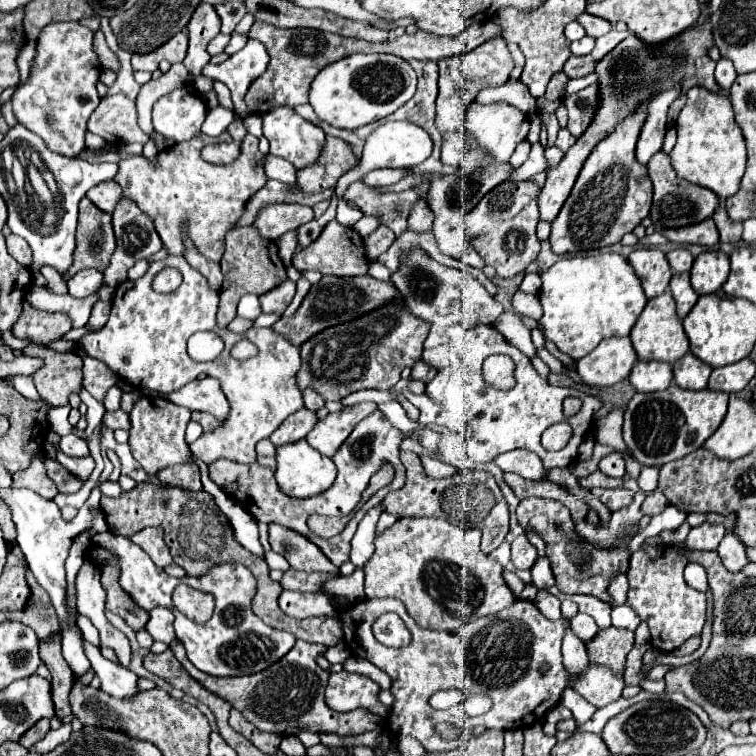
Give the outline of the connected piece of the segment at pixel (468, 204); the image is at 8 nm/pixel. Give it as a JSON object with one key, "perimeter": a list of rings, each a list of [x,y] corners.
{"perimeter":[[[481,155],[481,167],[477,171],[463,171],[463,175],[451,173],[447,177],[431,181],[427,201],[429,201],[431,211],[435,213],[433,235],[435,235],[435,241],[441,249],[441,253],[445,253],[449,257],[457,257],[457,261],[477,267],[477,269],[485,267],[485,261],[479,257],[479,253],[471,247],[469,239],[465,237],[465,213],[469,213],[487,191],[491,191],[495,185],[507,181],[509,171],[511,171],[509,163],[489,163],[489,159],[485,159],[485,155]]]}

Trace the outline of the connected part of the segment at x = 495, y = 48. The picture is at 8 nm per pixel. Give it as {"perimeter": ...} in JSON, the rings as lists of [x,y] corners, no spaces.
{"perimeter":[[[497,37],[465,55],[439,59],[437,67],[439,67],[439,97],[437,97],[435,125],[441,133],[445,133],[445,131],[465,131],[463,121],[465,121],[465,111],[469,103],[475,101],[481,89],[503,85],[509,79],[509,73],[515,67],[515,63],[511,59],[511,53],[505,41]]]}

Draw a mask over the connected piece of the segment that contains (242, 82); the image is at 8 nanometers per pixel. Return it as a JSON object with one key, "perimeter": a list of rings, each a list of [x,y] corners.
{"perimeter":[[[249,39],[247,45],[241,51],[237,51],[235,55],[231,55],[225,63],[221,63],[221,65],[207,63],[201,69],[201,73],[205,77],[217,79],[229,87],[235,111],[241,119],[245,119],[251,113],[249,113],[249,107],[245,105],[243,97],[245,97],[251,81],[257,79],[265,71],[267,63],[269,63],[269,55],[267,55],[265,47],[259,41]]]}

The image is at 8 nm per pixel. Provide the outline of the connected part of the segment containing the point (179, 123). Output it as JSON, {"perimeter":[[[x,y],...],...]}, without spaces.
{"perimeter":[[[175,89],[153,105],[153,127],[171,139],[187,141],[199,133],[205,119],[205,99],[187,89]]]}

